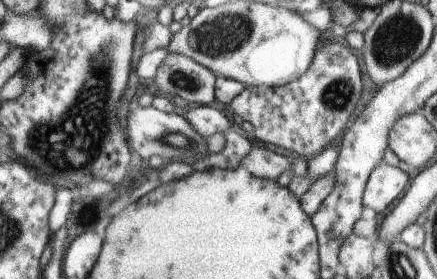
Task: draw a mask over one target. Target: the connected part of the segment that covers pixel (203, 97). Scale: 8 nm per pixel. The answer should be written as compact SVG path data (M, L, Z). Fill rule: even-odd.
M171 52L160 63L152 89L167 97L181 97L192 105L216 105L218 75L189 56Z

